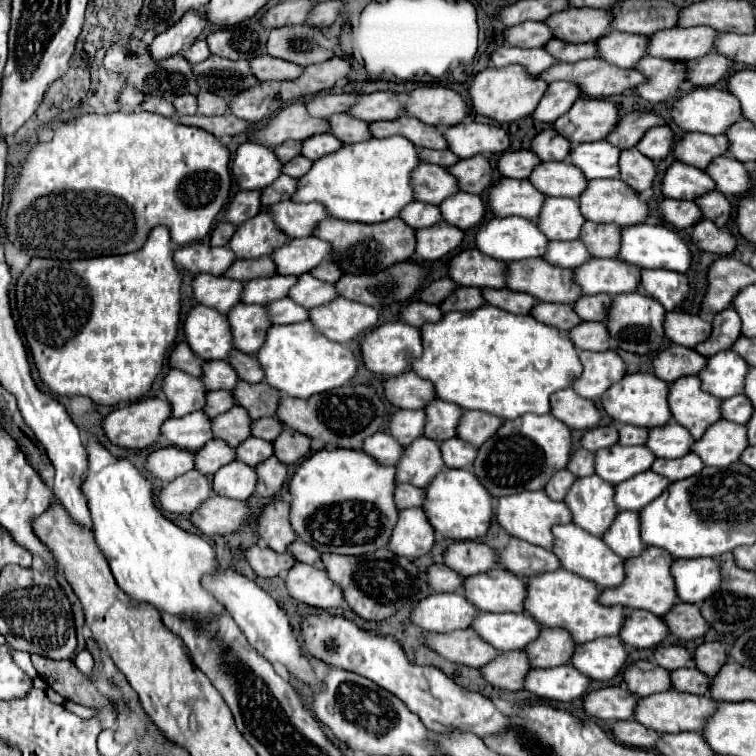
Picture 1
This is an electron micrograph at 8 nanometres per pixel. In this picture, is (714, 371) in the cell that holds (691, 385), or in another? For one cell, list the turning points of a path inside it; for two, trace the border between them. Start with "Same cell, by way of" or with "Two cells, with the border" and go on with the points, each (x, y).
Two cells, with the border (698, 375), (698, 377), (701, 378), (703, 390), (706, 393), (709, 393), (710, 395), (717, 396), (717, 398), (721, 399), (722, 401)

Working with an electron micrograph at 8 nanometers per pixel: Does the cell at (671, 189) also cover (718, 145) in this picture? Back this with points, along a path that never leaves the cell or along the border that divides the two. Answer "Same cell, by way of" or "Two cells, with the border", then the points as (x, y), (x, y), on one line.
Two cells, with the border (678, 161), (681, 161), (685, 164), (690, 164), (690, 167), (705, 170)

